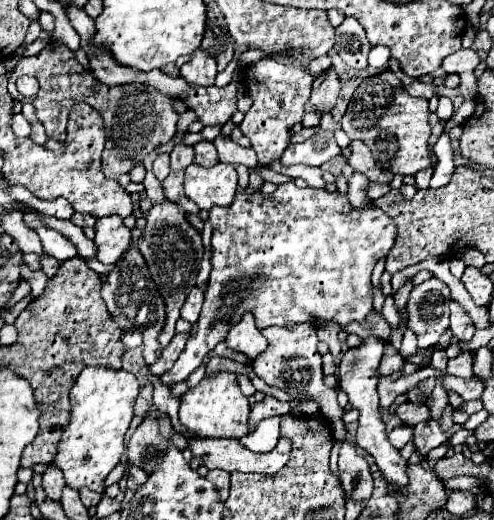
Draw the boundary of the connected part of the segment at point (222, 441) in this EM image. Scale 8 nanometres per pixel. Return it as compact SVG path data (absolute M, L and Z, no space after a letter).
M207 438L207 440L189 440L193 456L201 458L201 462L213 470L221 468L227 472L259 472L259 474L275 474L289 462L291 442L287 438L279 438L275 450L267 454L257 454L239 444L239 440L231 438Z

